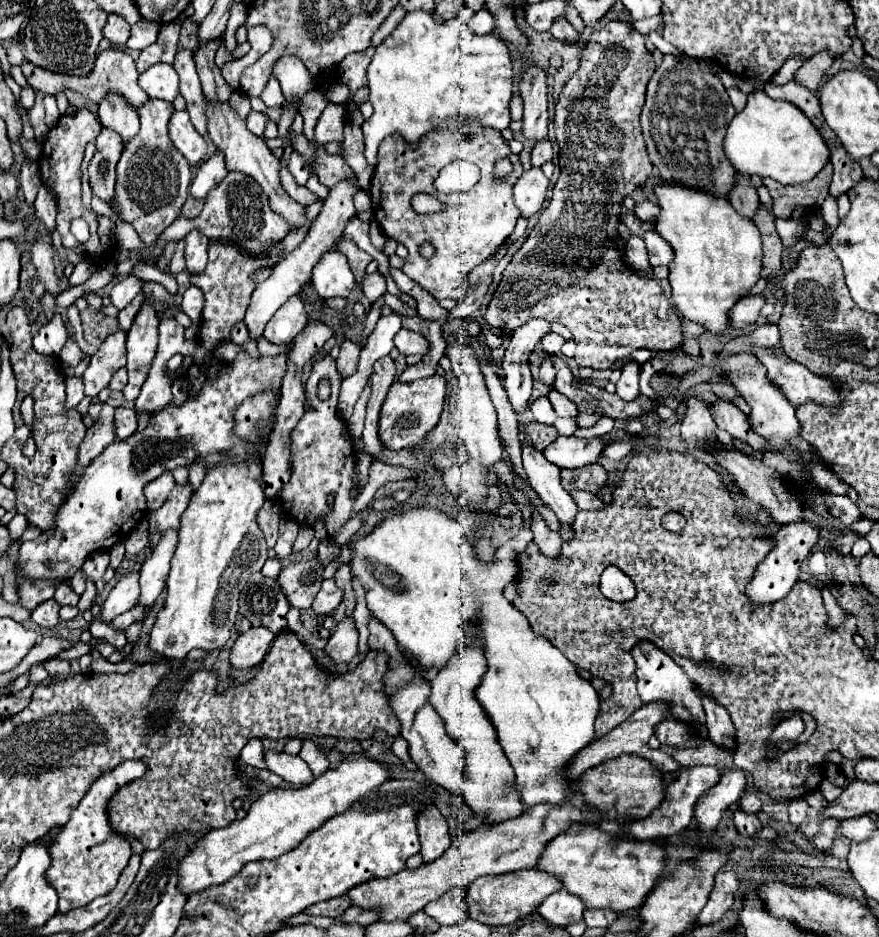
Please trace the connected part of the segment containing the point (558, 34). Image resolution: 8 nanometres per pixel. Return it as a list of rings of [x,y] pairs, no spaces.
[[[565,18],[557,20],[557,24],[551,28],[551,34],[563,44],[579,44],[579,32]]]

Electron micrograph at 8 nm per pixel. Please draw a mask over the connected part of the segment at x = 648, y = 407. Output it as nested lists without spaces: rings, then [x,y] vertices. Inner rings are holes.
[[[549,356],[549,358],[553,360],[555,372],[557,372],[557,376],[555,376],[555,386],[553,386],[553,388],[559,390],[561,394],[565,394],[569,400],[573,400],[573,402],[577,404],[577,408],[579,408],[577,420],[579,420],[579,426],[581,426],[581,428],[583,428],[583,426],[593,426],[595,420],[597,420],[601,414],[611,416],[611,418],[631,420],[631,418],[639,418],[639,416],[645,416],[645,414],[649,414],[649,412],[655,412],[655,410],[659,408],[659,404],[657,404],[653,398],[645,396],[645,394],[639,394],[639,396],[637,396],[635,400],[631,400],[631,402],[619,398],[617,394],[607,394],[601,386],[595,386],[595,384],[587,384],[587,382],[583,382],[583,380],[577,380],[577,378],[573,376],[573,372],[569,370],[569,366],[567,366],[559,356]]]

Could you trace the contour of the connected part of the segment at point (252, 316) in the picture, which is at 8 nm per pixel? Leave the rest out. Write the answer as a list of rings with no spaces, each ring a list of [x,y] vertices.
[[[337,184],[337,188],[333,188],[329,192],[329,196],[325,198],[323,210],[319,212],[319,216],[313,220],[313,228],[309,228],[305,240],[301,242],[301,246],[297,246],[283,262],[279,262],[273,270],[273,274],[253,290],[251,294],[251,302],[249,308],[245,312],[245,324],[249,328],[251,338],[259,338],[263,334],[265,324],[271,320],[271,316],[277,312],[277,308],[281,308],[281,304],[285,304],[285,300],[293,294],[299,292],[299,288],[311,280],[311,270],[317,264],[317,260],[321,258],[321,254],[329,252],[333,248],[333,240],[337,240],[337,236],[341,236],[345,222],[353,216],[353,194],[359,188],[355,184]]]

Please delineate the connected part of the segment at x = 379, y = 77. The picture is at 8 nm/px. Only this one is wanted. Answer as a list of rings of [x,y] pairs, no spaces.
[[[407,12],[391,36],[377,46],[367,78],[371,90],[369,102],[375,110],[361,126],[369,166],[375,164],[383,138],[399,134],[407,144],[415,144],[431,128],[439,128],[445,120],[457,118],[459,110],[483,128],[503,130],[511,122],[511,52],[491,34],[475,36],[461,18],[439,24],[427,12]]]

